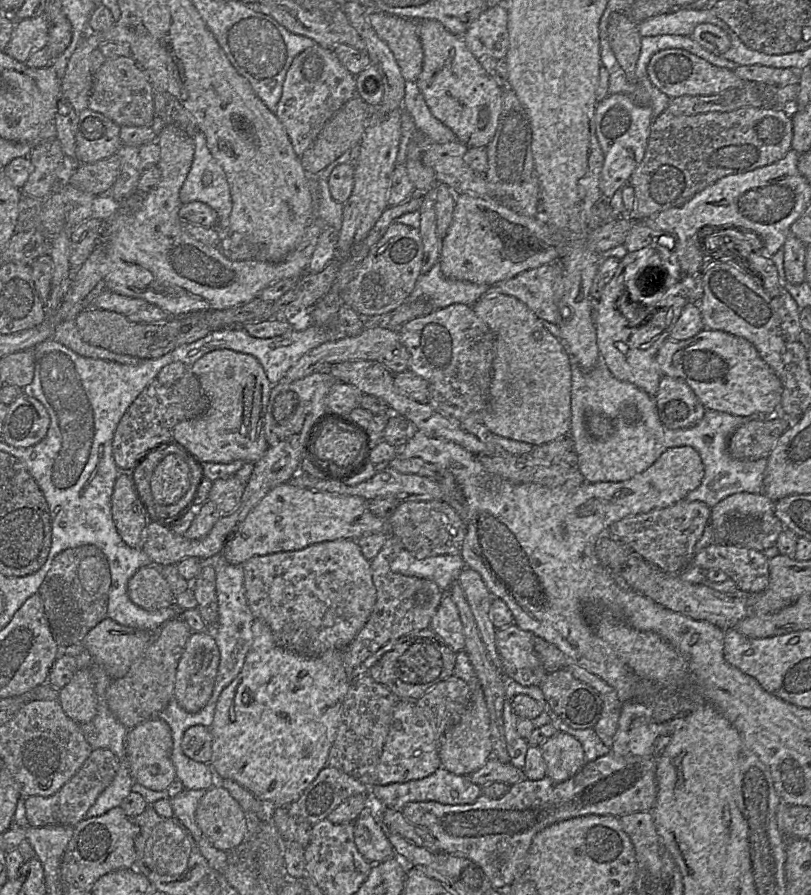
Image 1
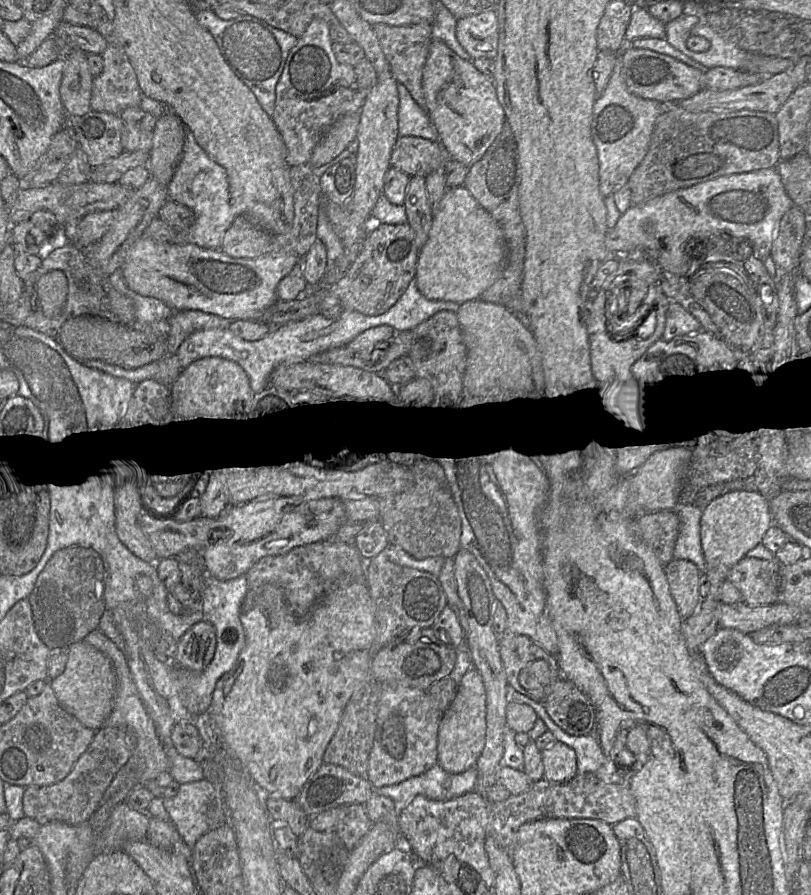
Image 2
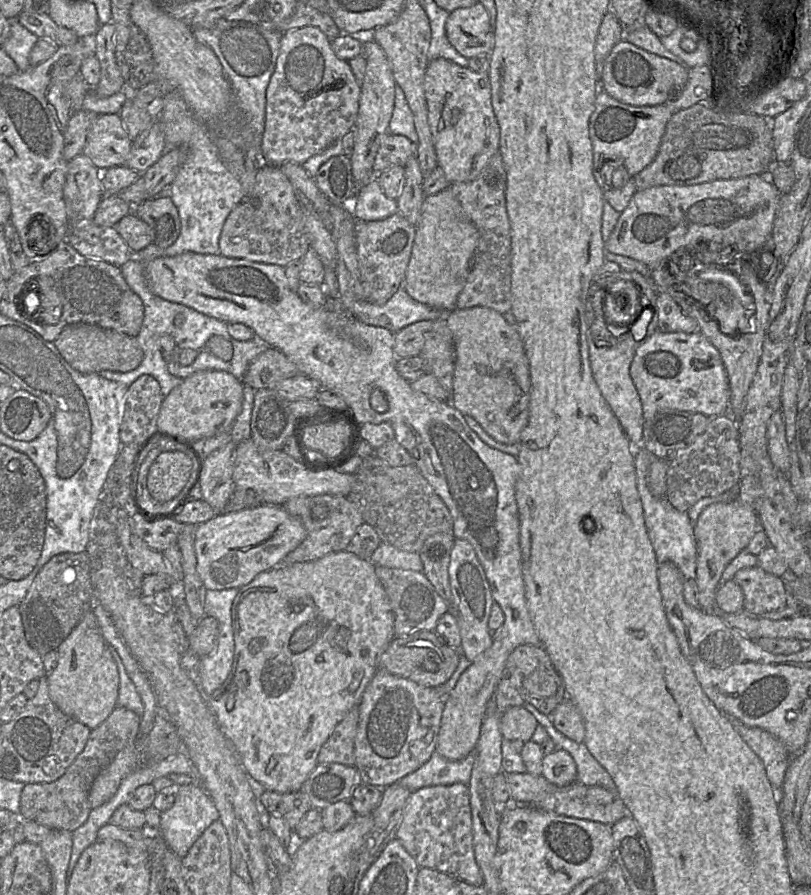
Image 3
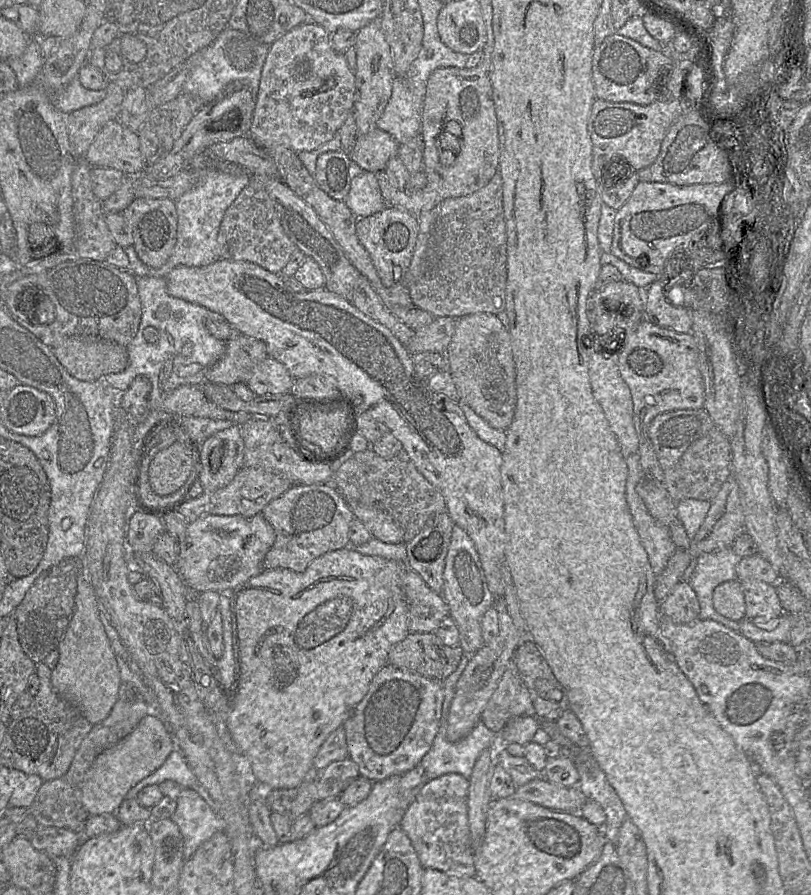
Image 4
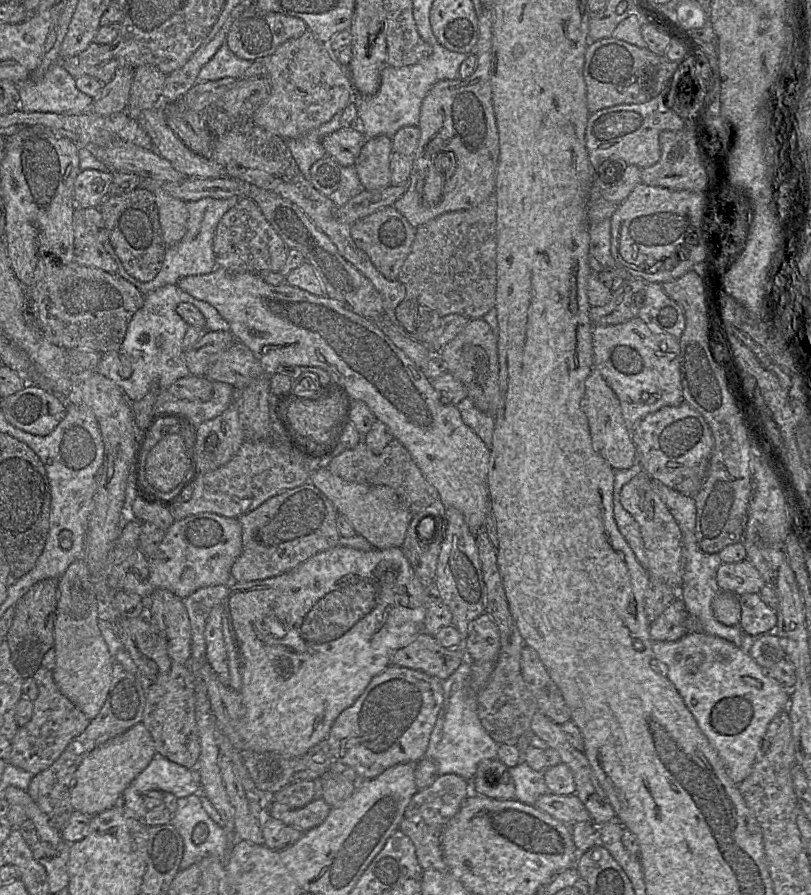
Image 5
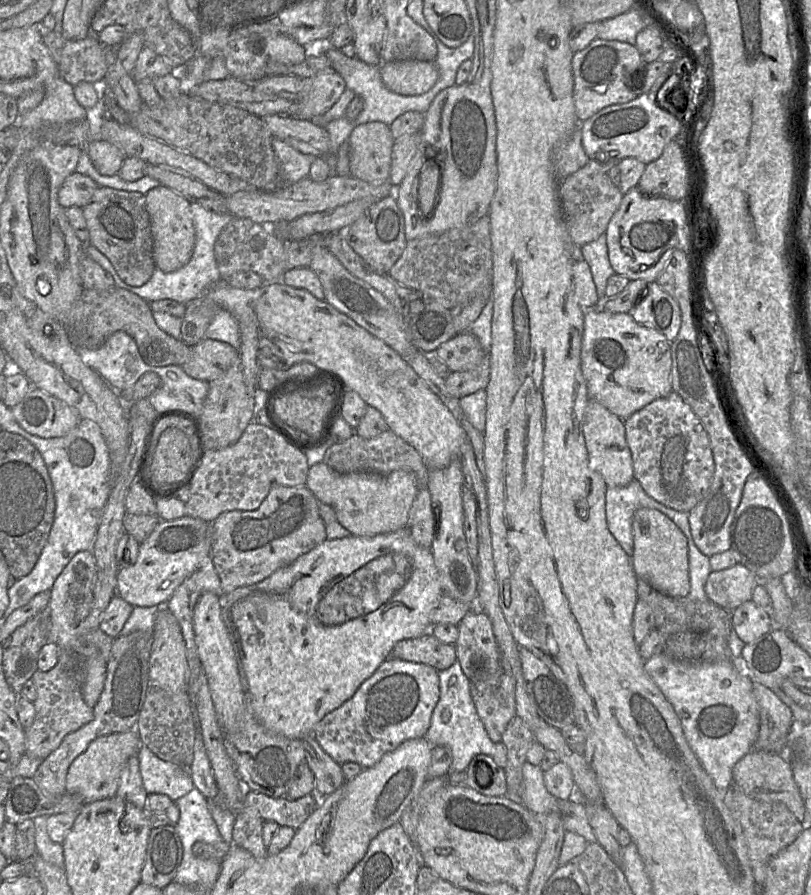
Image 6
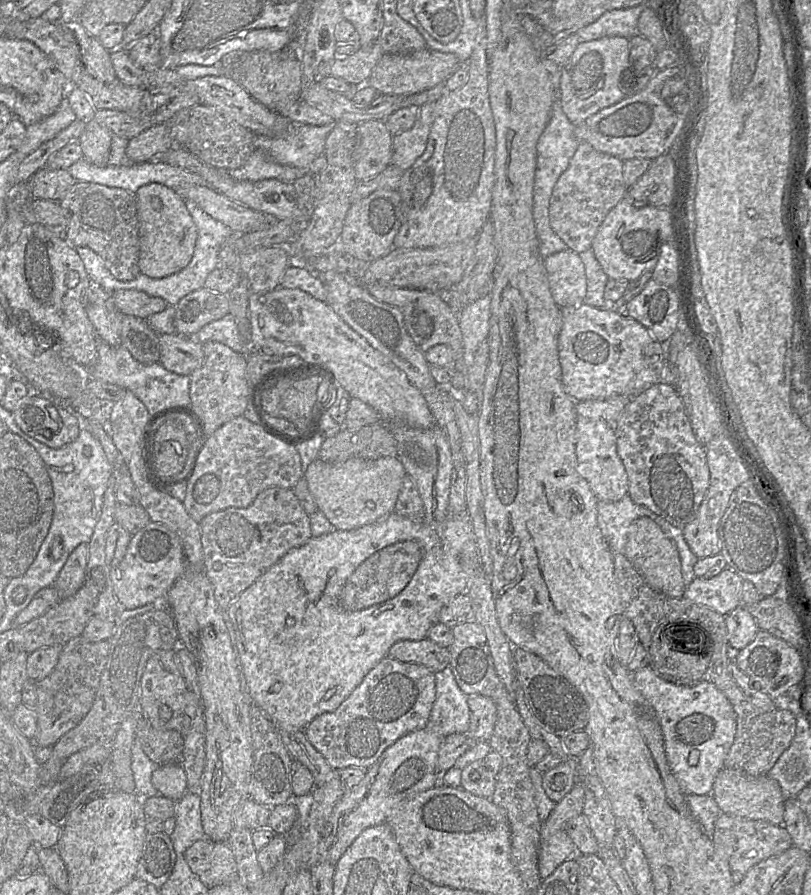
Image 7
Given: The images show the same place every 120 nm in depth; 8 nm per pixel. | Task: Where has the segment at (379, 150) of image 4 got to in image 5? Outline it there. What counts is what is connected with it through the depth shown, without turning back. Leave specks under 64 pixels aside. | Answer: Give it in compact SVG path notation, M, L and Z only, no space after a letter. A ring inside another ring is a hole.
M340 128L321 141L327 156L340 166L354 166L357 157L368 137L360 129Z

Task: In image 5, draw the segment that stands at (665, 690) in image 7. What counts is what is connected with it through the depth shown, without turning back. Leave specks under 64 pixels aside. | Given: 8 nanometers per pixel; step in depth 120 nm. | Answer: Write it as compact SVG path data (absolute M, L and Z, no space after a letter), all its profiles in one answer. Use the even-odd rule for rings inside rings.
M703 631L686 633L672 642L654 642L652 650L655 658L666 665L667 677L675 685L698 726L718 752L728 775L739 784L749 775L754 763L760 757L768 725L779 712L788 709L792 688L786 688L768 676L749 655L746 647L738 647L730 641Z

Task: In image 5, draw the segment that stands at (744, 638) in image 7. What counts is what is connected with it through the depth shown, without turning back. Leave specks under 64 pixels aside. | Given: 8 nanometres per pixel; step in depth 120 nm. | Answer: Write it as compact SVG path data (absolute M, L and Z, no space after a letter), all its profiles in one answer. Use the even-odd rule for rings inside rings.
M758 593L739 596L741 618L739 627L748 637L773 632L777 624L776 610L767 606Z

